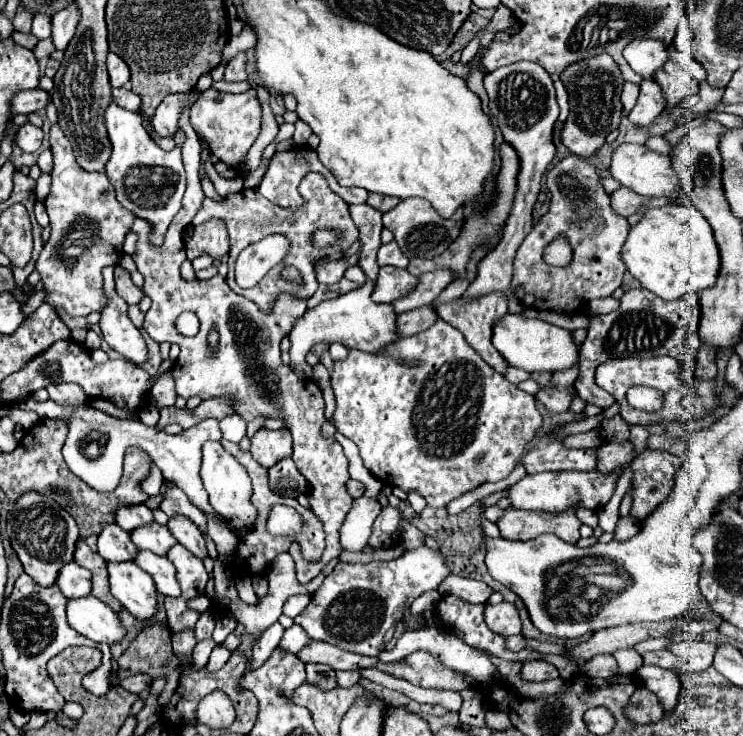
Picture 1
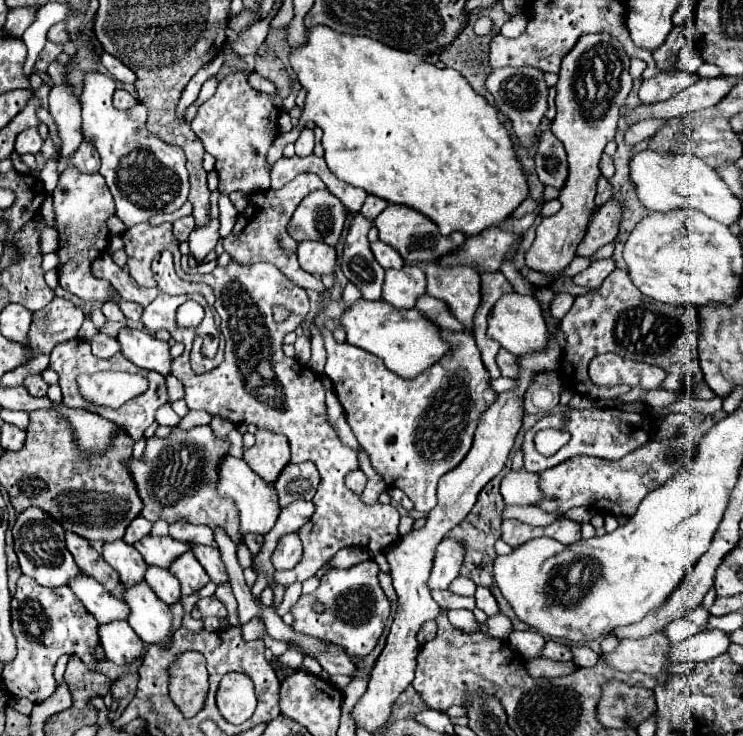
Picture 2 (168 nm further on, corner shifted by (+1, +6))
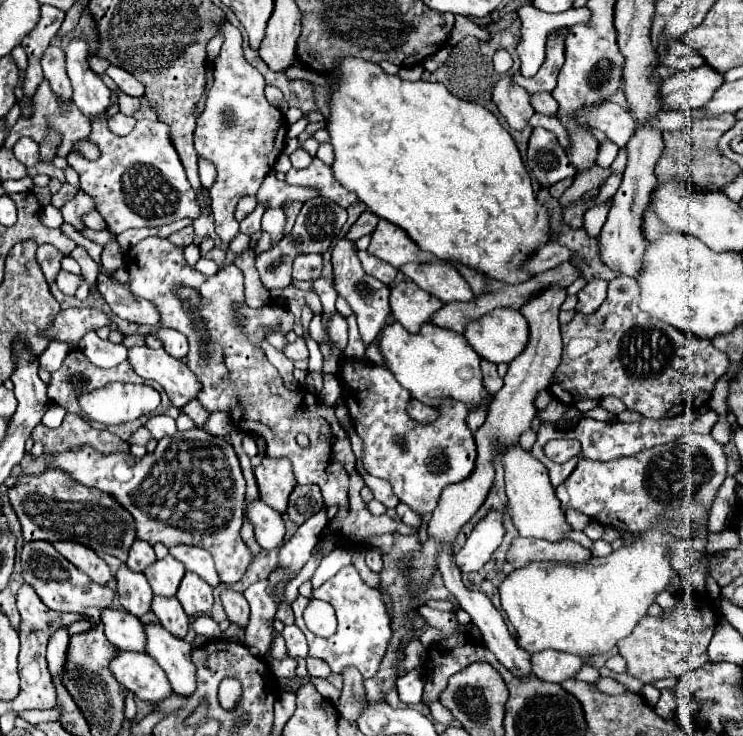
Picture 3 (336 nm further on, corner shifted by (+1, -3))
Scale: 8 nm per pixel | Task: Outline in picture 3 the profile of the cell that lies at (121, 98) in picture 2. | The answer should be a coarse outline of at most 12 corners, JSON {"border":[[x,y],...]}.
{"border":[[117,112],[109,118],[109,130],[127,136],[135,128],[135,118]]}

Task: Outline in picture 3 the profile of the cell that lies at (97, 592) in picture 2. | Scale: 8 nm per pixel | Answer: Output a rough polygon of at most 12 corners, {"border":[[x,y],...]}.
{"border":[[109,608],[105,636],[119,650],[145,652],[143,622]]}

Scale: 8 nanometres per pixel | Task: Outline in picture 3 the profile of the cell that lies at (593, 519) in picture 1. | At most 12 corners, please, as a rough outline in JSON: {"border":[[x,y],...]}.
{"border":[[567,510],[567,522],[575,530],[585,530],[589,518],[585,514]]}

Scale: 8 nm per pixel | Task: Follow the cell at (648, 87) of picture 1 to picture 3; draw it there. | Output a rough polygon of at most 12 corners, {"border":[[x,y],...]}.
{"border":[[703,64],[663,80],[667,110],[709,102],[723,74]]}

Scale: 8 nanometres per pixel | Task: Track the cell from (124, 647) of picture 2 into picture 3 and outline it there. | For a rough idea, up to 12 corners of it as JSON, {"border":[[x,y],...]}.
{"border":[[119,650],[109,668],[149,706],[173,692],[149,654]]}

